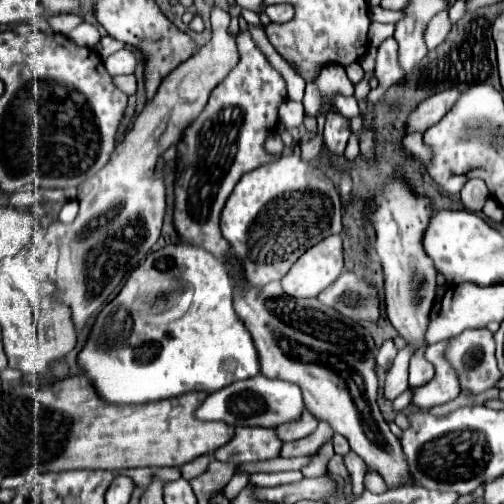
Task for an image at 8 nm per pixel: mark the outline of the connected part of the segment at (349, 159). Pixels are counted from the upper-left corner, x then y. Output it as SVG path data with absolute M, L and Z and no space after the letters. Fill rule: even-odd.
M352 135L352 137L350 137L350 141L348 141L346 146L346 153L344 153L344 157L346 157L346 163L348 163L348 165L350 165L350 163L353 163L359 153L359 141L356 139L356 135Z

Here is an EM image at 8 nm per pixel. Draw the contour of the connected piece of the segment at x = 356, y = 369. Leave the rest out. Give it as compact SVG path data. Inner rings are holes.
M280 283L266 285L266 291L252 289L250 285L244 287L234 285L234 301L236 301L238 317L244 321L244 325L248 325L248 331L256 341L262 375L300 385L308 411L318 421L326 421L334 429L334 433L344 435L350 443L350 449L356 451L372 471L378 471L388 483L388 487L396 487L402 479L408 479L410 473L408 467L404 465L400 441L390 431L376 403L378 377L376 377L376 361L374 361L374 341L368 329L344 317L342 313L336 313L336 309L324 305L322 301L288 297L282 291Z

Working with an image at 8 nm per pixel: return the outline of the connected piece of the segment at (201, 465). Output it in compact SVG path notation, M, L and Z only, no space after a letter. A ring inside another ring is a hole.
M202 455L202 457L196 457L196 459L192 459L190 463L186 463L186 465L182 465L182 467L180 467L180 471L182 471L182 477L186 477L186 479L198 477L200 473L204 473L204 471L206 471L208 463L210 463L210 455Z

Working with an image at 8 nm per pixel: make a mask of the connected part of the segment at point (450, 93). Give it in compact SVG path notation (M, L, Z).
M448 89L444 93L436 93L428 99L424 99L414 113L408 117L408 133L410 131L426 131L430 125L440 121L458 101L460 91L458 89Z

